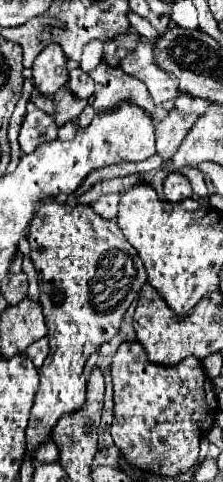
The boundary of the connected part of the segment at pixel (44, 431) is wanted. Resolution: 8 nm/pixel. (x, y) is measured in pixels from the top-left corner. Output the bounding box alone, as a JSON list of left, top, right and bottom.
[25,201,147,459]

